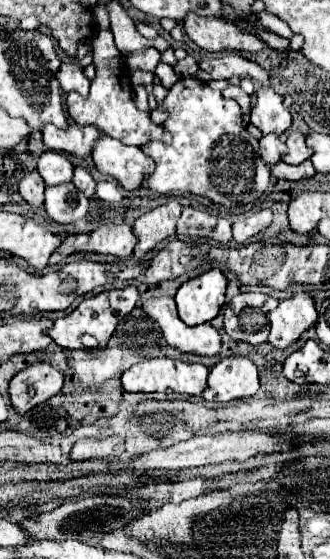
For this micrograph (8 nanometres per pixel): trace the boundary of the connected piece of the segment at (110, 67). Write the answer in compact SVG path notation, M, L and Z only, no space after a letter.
M100 31L92 39L92 51L94 51L94 67L96 77L90 85L90 95L84 99L78 93L68 93L68 113L78 125L94 125L104 135L110 135L126 145L146 145L150 141L164 141L170 139L170 133L164 129L164 125L156 125L150 119L148 111L140 111L132 101L132 85L130 75L124 67L122 55L114 45L112 31Z

